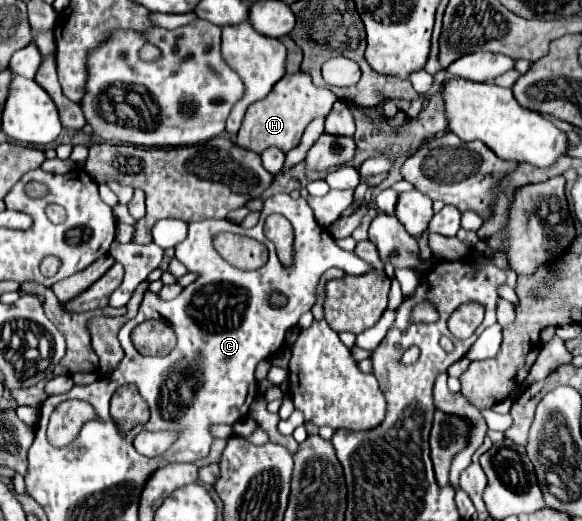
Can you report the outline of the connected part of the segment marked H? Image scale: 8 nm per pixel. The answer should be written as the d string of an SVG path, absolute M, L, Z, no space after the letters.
M299 71L295 75L285 75L285 79L281 79L281 83L277 83L277 87L273 87L265 99L249 105L237 133L237 145L255 153L263 153L269 147L277 147L287 153L301 143L307 125L317 117L325 117L335 103L337 95L329 89L315 87L309 73Z

